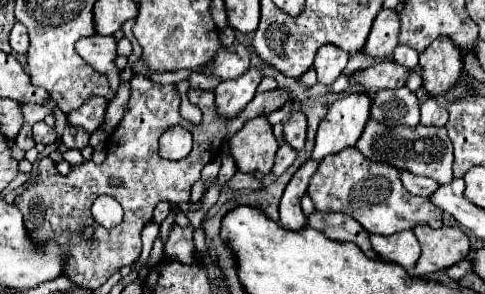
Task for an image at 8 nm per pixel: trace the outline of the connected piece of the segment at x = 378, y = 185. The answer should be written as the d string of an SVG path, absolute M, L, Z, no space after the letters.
M346 148L330 158L324 158L310 178L308 196L320 212L344 212L358 220L368 234L396 234L412 230L412 226L426 224L432 228L442 226L442 210L430 198L412 196L400 182L398 170L392 166L372 164L356 148Z

